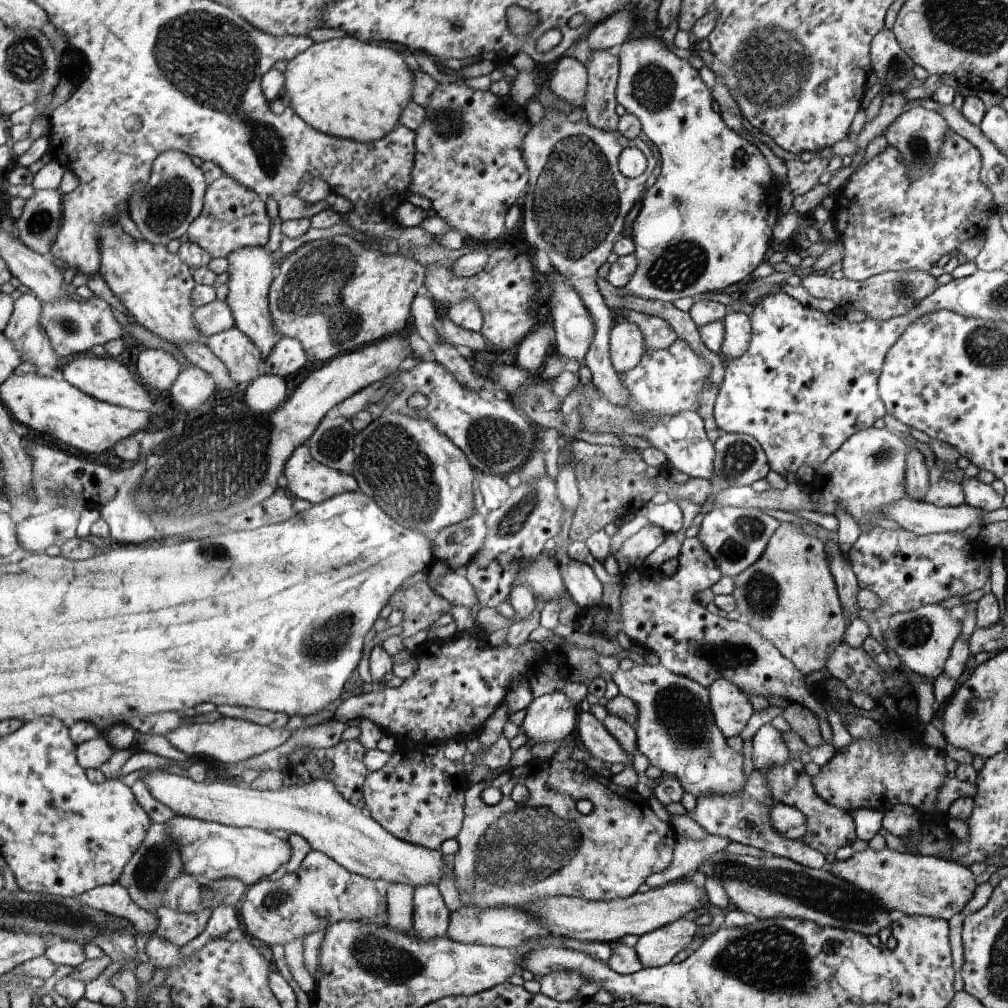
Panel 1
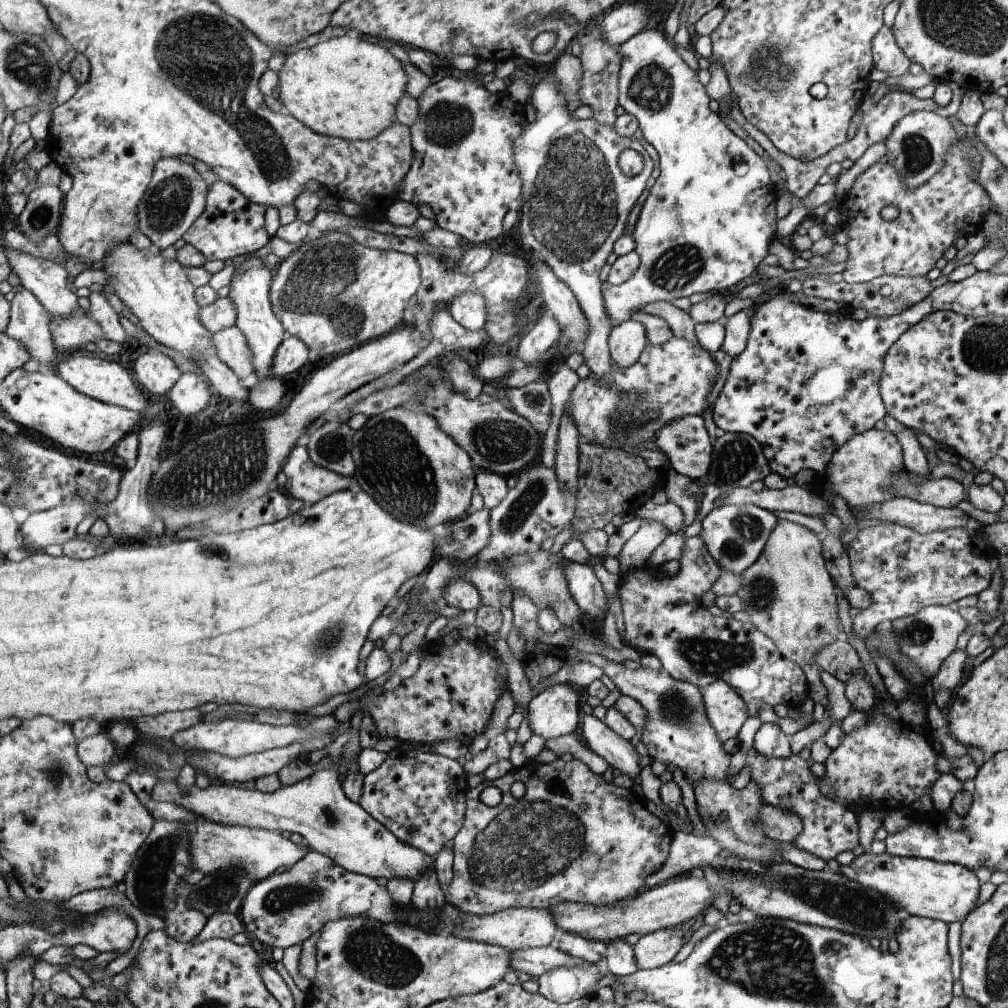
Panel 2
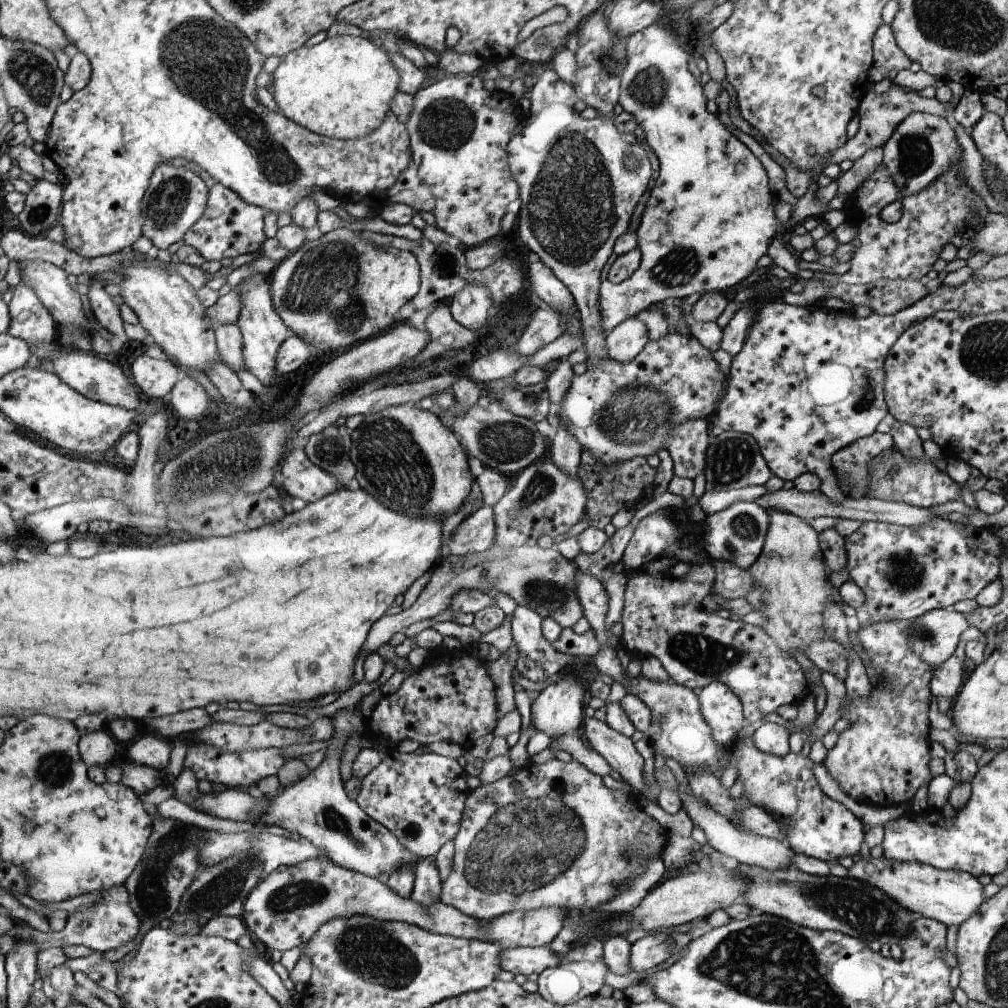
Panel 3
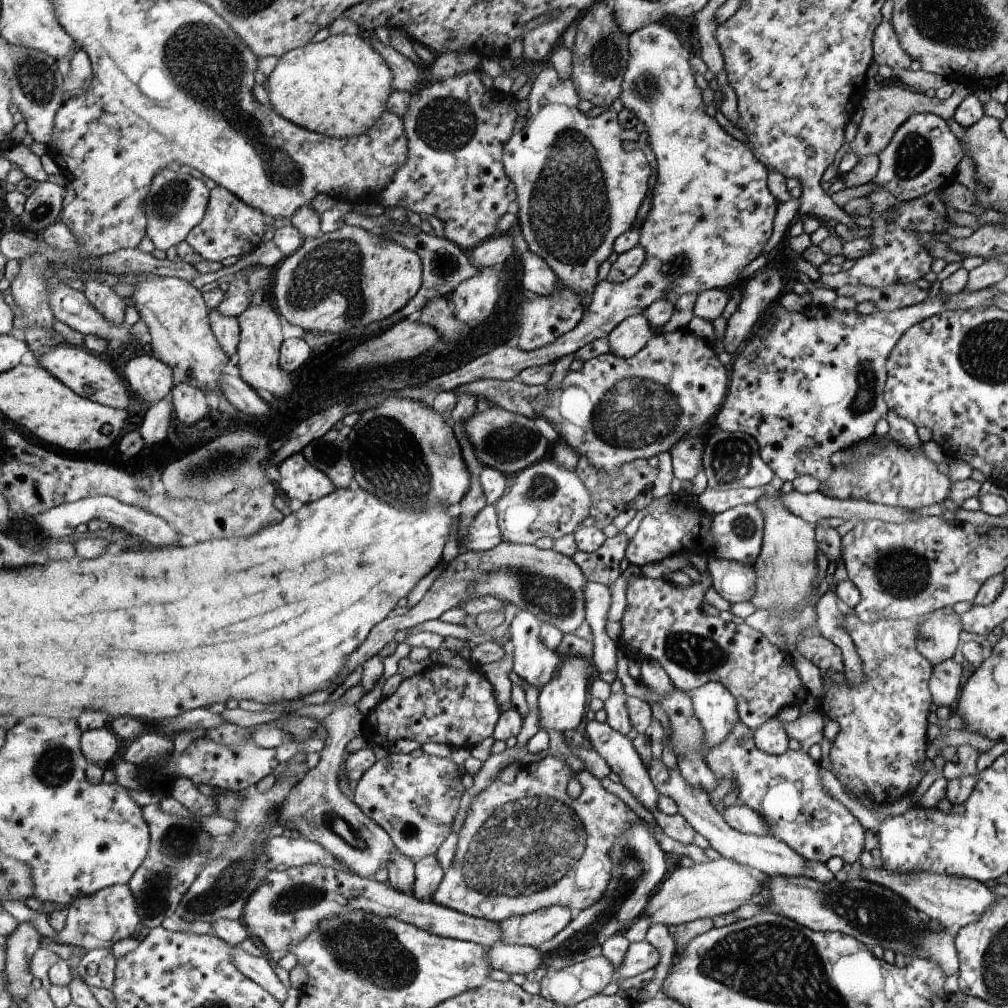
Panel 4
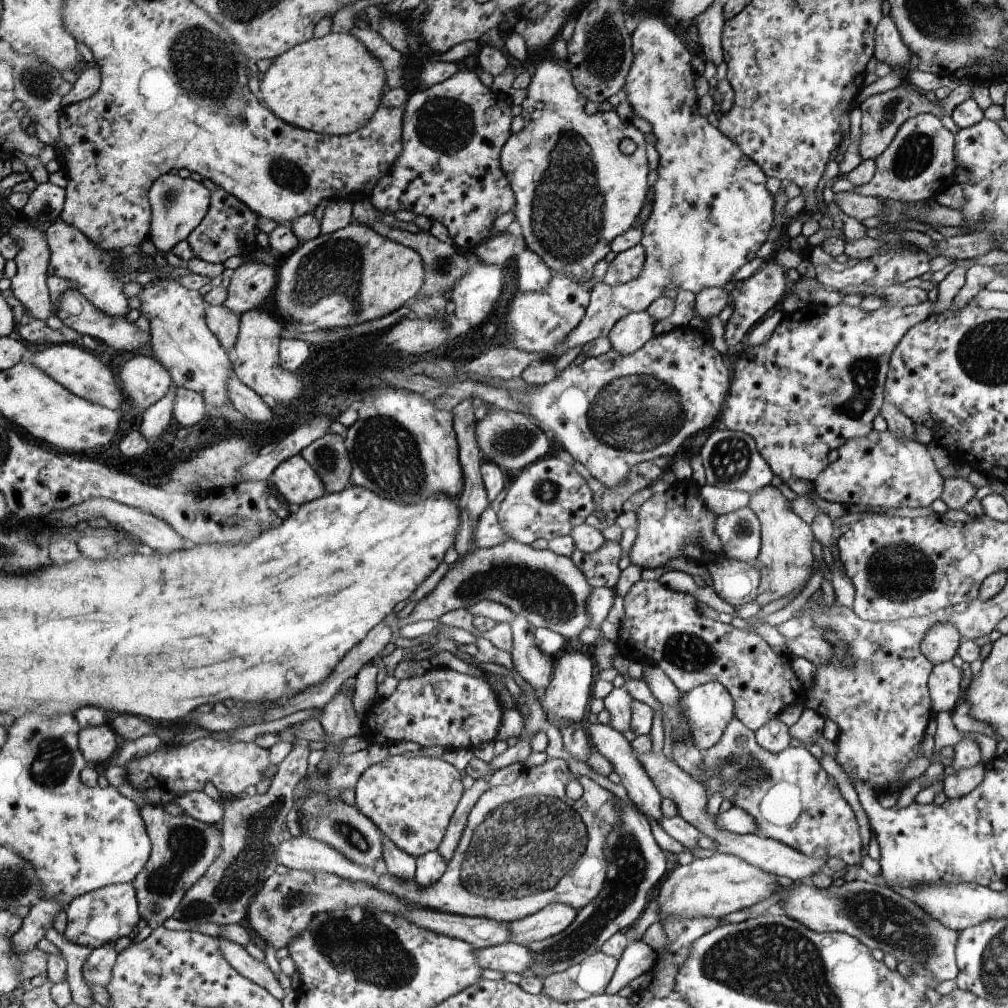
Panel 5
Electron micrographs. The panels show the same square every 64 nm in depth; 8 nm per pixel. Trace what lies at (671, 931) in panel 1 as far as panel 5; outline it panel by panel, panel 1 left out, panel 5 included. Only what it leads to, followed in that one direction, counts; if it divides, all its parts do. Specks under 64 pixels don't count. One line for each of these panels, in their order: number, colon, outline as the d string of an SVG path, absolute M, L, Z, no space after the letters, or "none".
2: M675 926L641 936L633 946L637 970L653 970L669 964L677 950L687 942L685 936L689 938L687 926Z
3: M669 934L657 936L643 936L641 940L631 944L629 950L629 972L645 972L655 968L657 964L665 962L673 950L673 940Z
4: M645 940L643 942L631 942L627 952L625 952L625 958L621 960L621 968L617 968L615 980L609 982L609 988L605 988L601 994L615 996L619 992L621 980L637 976L637 974L653 968L657 962L659 962L659 954L651 944L647 944Z
5: M641 940L639 942L631 942L623 954L621 954L621 962L617 966L617 972L615 972L615 978L611 980L609 988L605 990L605 994L611 994L611 996L617 996L621 992L621 988L629 986L631 980L635 980L637 976L653 970L655 966L655 952L643 944Z

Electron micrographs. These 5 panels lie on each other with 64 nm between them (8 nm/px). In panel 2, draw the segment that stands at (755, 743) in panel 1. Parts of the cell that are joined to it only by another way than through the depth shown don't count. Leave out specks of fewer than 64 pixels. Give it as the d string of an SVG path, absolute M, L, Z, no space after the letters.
M761 724L761 728L753 736L753 752L765 758L785 760L791 756L789 738L781 732L777 724Z

